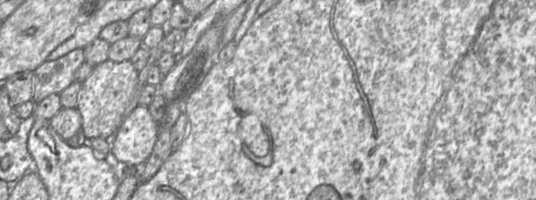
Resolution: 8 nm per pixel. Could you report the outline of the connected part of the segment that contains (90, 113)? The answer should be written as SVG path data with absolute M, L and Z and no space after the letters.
M106 60L94 67L93 72L82 83L78 96L77 110L82 117L81 131L88 140L104 138L111 140L123 120L125 110L141 92L140 75L130 60L114 62Z

